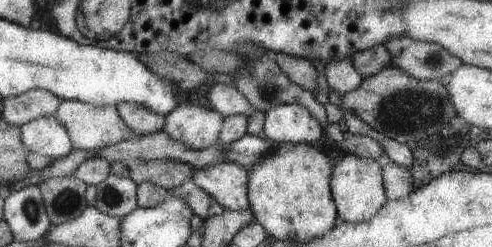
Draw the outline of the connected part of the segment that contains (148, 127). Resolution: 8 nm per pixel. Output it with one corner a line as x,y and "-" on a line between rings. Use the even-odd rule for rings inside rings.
123,102
117,104
116,109
125,124
135,132
138,132
138,134
153,134
154,132
163,131
163,126
166,123
165,114
151,112
151,110
147,110
145,106
139,104

